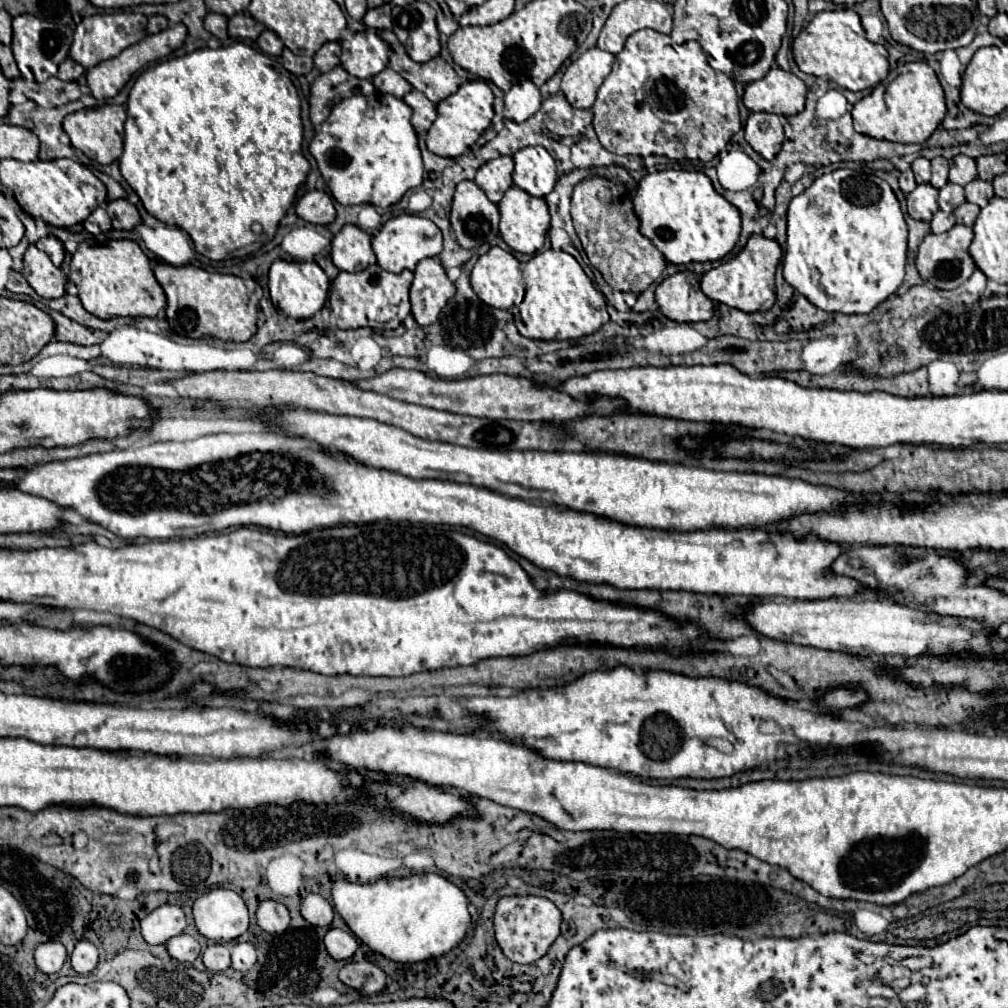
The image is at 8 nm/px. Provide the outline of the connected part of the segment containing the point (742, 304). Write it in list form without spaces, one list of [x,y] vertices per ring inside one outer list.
[[[752,235],[748,239],[748,245],[734,259],[704,273],[700,287],[702,287],[704,295],[710,297],[712,301],[726,303],[744,313],[768,311],[776,301],[774,273],[776,273],[776,265],[780,261],[780,257],[782,257],[782,249],[780,249],[778,241],[768,239],[764,235]]]

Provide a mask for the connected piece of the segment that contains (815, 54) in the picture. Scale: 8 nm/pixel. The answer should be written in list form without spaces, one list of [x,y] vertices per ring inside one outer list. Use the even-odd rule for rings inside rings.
[[[820,11],[794,39],[792,53],[800,71],[824,77],[838,83],[842,89],[862,91],[876,87],[888,73],[886,51],[868,41],[864,35],[858,35],[848,25],[842,23],[842,17],[858,17],[854,11]]]

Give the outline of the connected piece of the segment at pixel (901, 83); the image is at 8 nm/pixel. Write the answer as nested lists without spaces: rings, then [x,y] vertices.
[[[926,61],[910,63],[906,73],[884,83],[880,89],[872,91],[868,97],[858,101],[852,109],[854,129],[858,133],[894,143],[924,143],[938,129],[944,115],[946,115],[944,91],[934,69],[930,69]]]

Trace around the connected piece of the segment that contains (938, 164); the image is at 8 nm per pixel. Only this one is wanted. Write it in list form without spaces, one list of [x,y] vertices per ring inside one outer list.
[[[944,157],[932,159],[932,179],[930,185],[936,189],[942,189],[948,183],[948,161]]]

